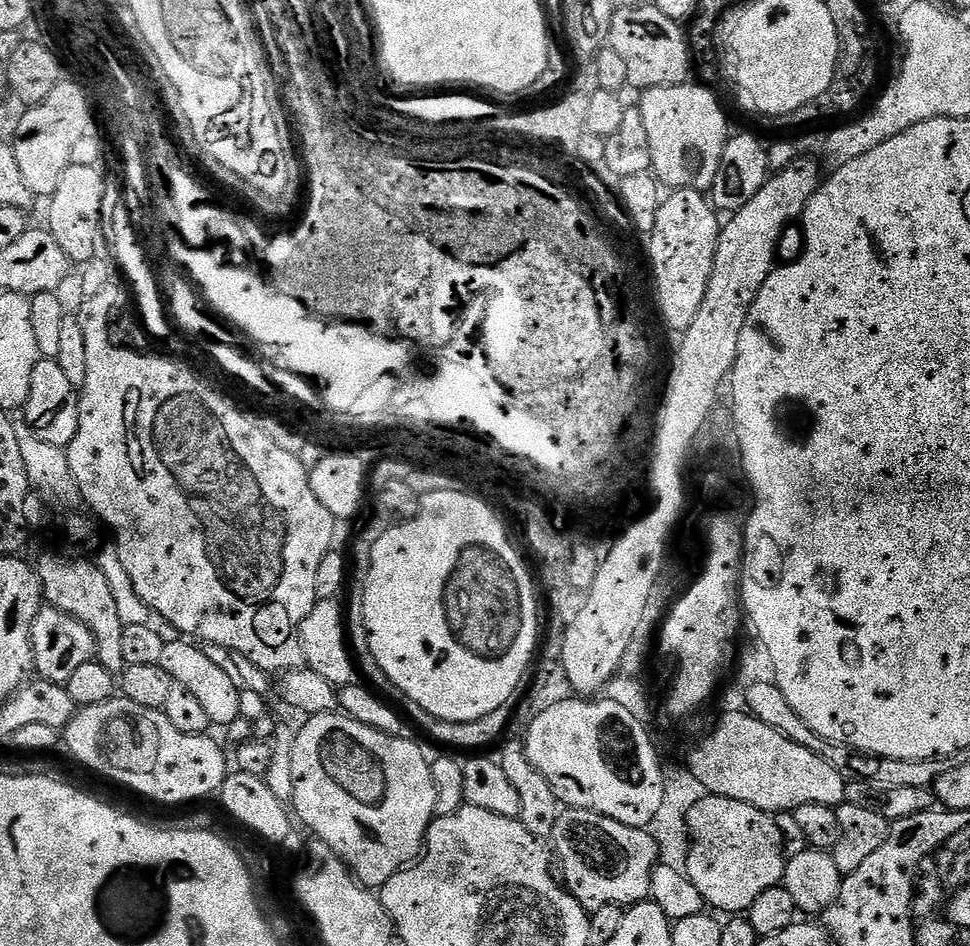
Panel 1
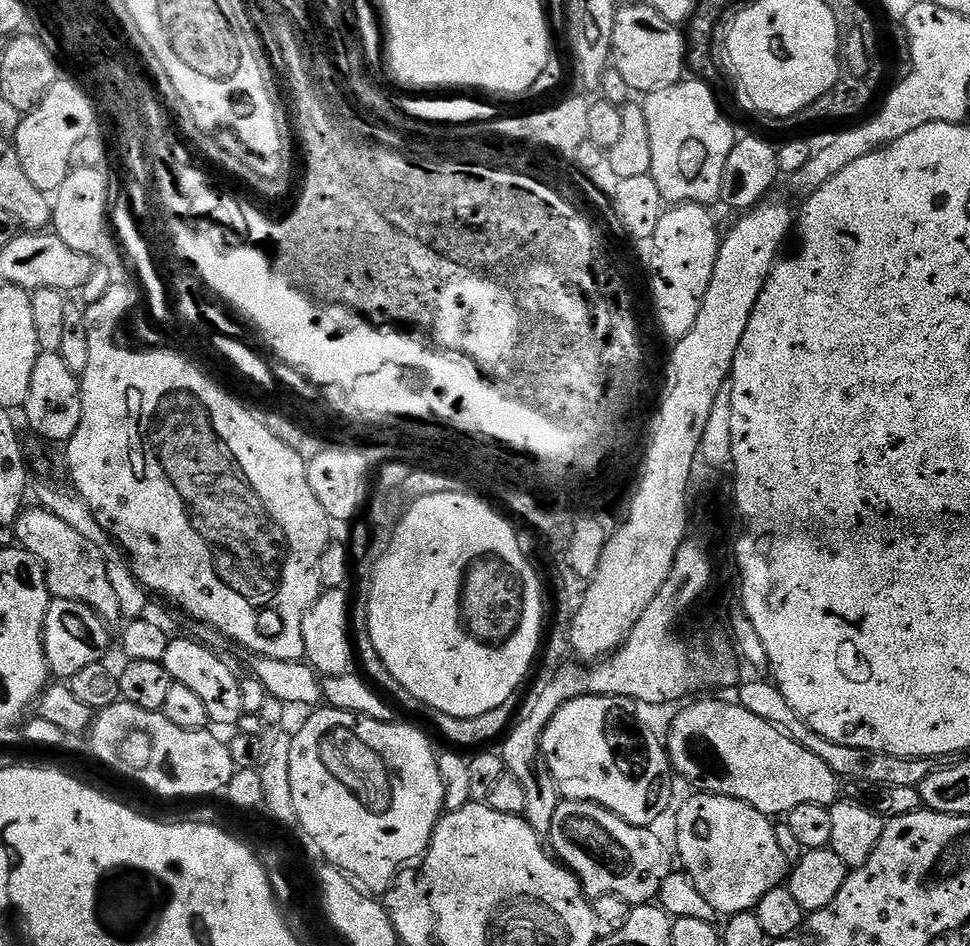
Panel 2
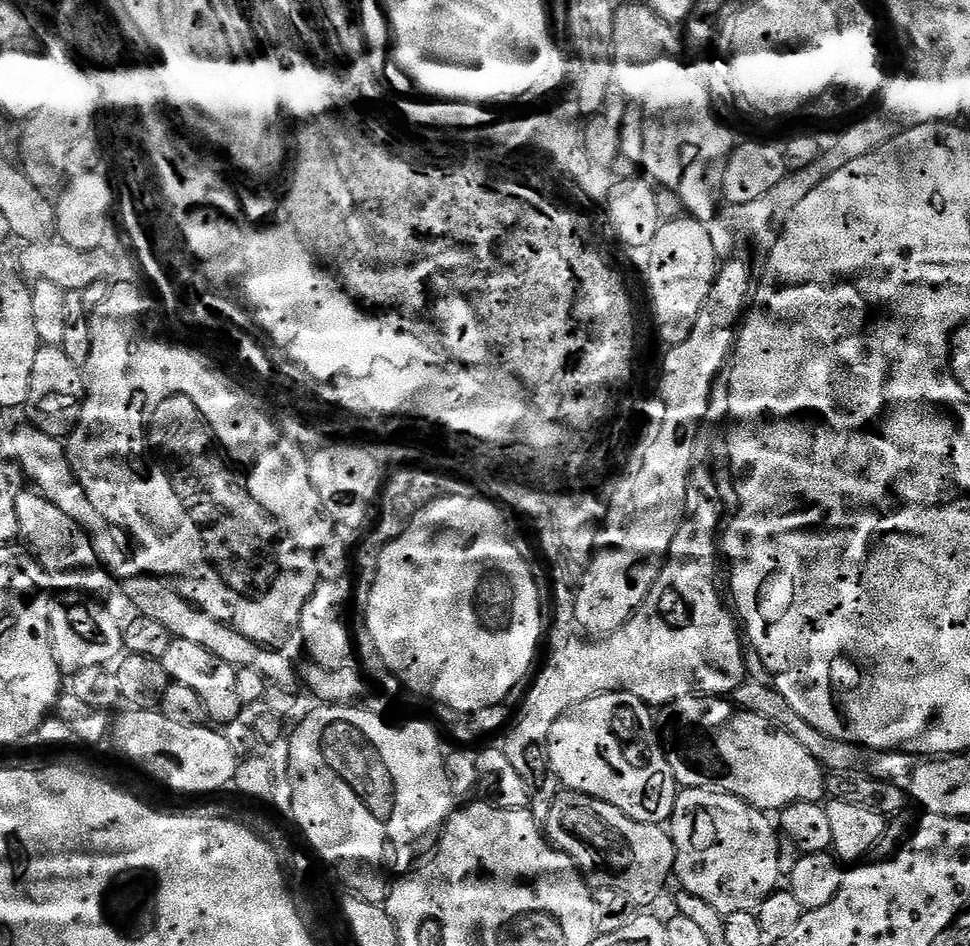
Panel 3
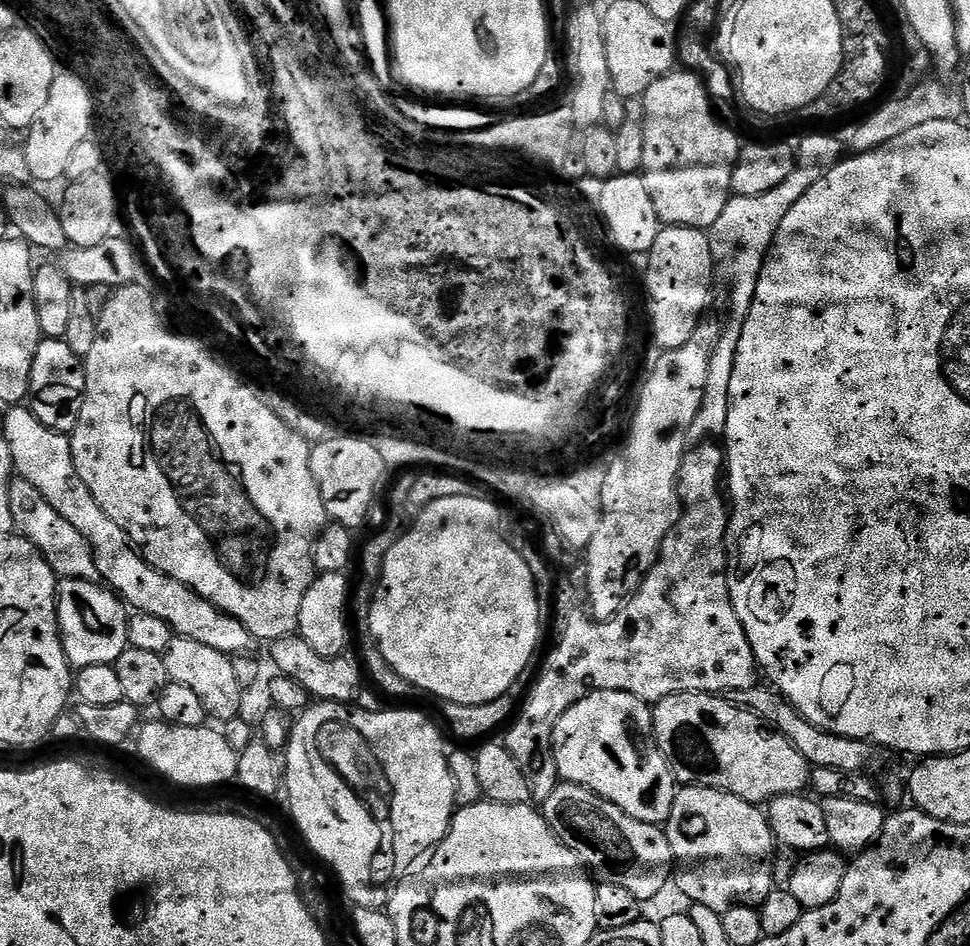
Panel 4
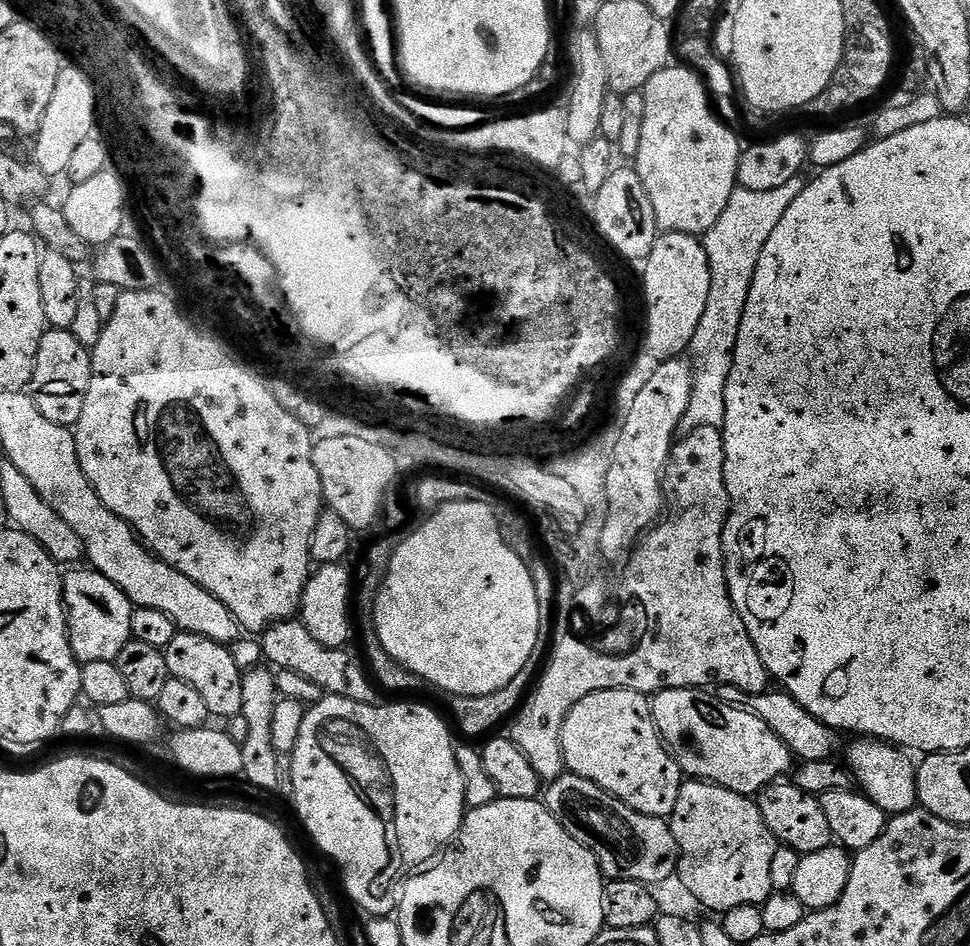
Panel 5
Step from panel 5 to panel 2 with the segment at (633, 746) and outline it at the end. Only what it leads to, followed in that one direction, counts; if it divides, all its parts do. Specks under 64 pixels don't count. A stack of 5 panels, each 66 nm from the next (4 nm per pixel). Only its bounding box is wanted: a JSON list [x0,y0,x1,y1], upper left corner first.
[540,695,672,828]

